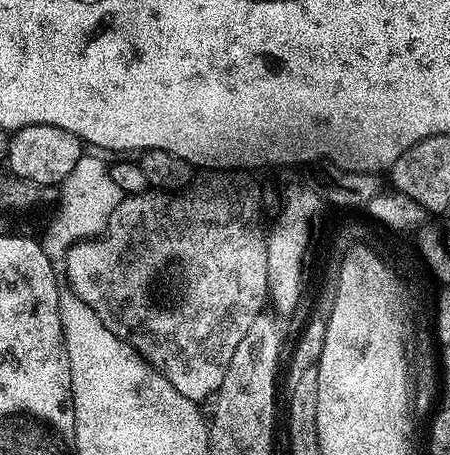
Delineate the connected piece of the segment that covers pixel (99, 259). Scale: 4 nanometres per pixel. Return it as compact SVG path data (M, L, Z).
M222 169L217 173L210 173L207 179L193 184L189 189L171 197L166 193L143 193L140 195L127 195L122 204L108 217L106 228L101 234L79 239L65 248L66 251L66 279L74 290L79 304L90 307L96 317L123 343L131 347L158 371L169 383L176 393L188 397L196 404L202 399L217 396L220 385L224 381L224 373L228 373L228 361L232 361L232 353L236 353L236 345L240 345L244 333L251 328L258 314L264 311L270 293L268 281L268 249L266 248L267 228L262 228L262 195L258 187L249 179L249 174L239 173L234 169Z

